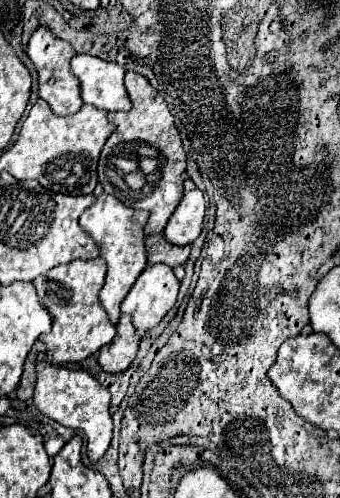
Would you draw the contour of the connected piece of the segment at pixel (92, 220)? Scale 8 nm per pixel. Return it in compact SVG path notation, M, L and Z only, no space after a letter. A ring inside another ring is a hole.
M102 193L92 207L88 207L82 217L80 225L90 233L90 237L100 245L100 255L108 263L108 273L106 273L106 283L100 291L100 303L106 309L110 321L116 325L120 319L120 303L132 289L134 281L138 275L146 269L146 259L148 251L144 245L144 225L148 221L148 211L138 211L132 207L126 207L112 195Z

